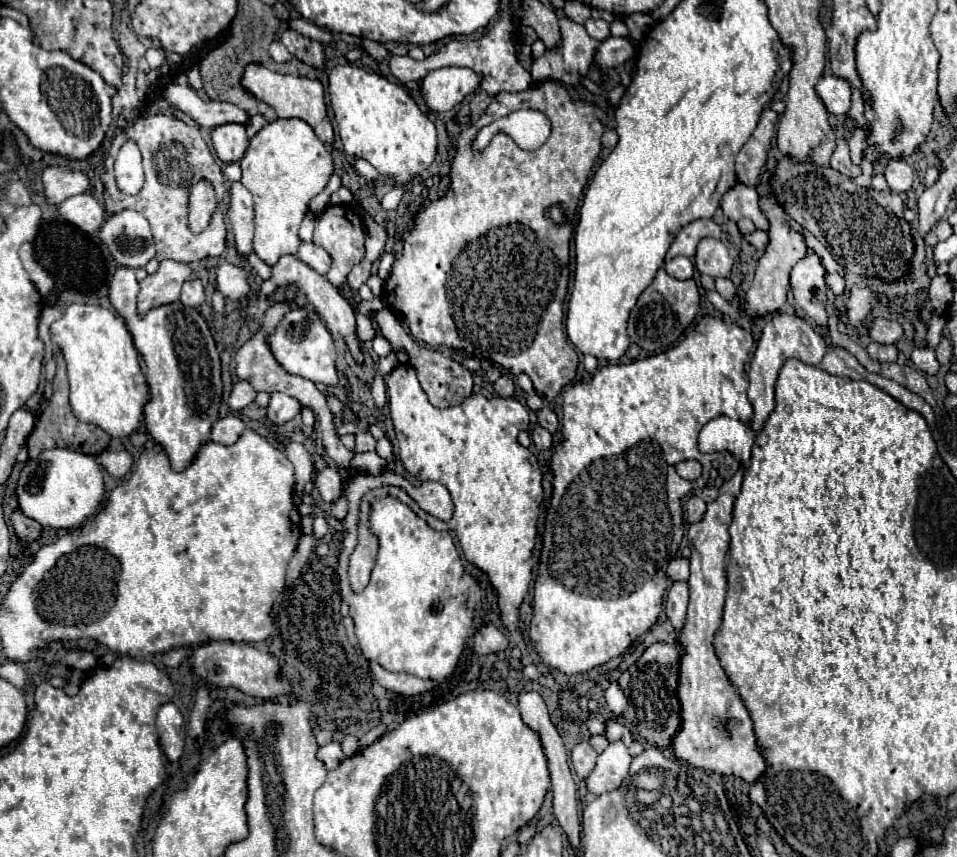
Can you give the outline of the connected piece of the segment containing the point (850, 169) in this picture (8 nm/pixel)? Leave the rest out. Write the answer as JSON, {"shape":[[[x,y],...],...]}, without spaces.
{"shape":[[[833,128],[835,130],[835,136],[837,136],[837,148],[831,156],[831,168],[833,170],[839,170],[841,174],[849,176],[849,178],[855,178],[861,174],[861,168],[855,166],[849,158],[849,148],[847,148],[847,142],[845,142],[845,132],[841,128]]]}

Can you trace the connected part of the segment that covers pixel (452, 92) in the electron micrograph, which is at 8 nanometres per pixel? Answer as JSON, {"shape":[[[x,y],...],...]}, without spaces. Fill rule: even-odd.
{"shape":[[[439,68],[429,72],[419,84],[431,112],[447,112],[479,86],[481,78],[469,68]]]}

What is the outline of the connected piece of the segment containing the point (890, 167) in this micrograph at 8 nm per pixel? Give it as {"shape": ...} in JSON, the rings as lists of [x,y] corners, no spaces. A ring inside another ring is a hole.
{"shape":[[[893,158],[885,166],[885,178],[891,192],[907,192],[913,186],[913,168],[903,158]]]}

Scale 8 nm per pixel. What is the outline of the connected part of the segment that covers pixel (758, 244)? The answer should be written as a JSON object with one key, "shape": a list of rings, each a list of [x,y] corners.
{"shape":[[[755,230],[755,232],[751,232],[751,234],[745,234],[743,236],[751,246],[755,246],[759,252],[765,248],[765,244],[767,244],[767,234],[763,232],[763,230]]]}

